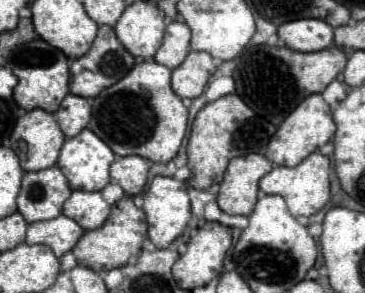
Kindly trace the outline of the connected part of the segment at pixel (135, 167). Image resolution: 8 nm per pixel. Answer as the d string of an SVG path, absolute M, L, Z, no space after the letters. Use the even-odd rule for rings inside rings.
M137 155L118 157L110 167L112 183L118 183L126 195L142 193L148 184L153 162Z

